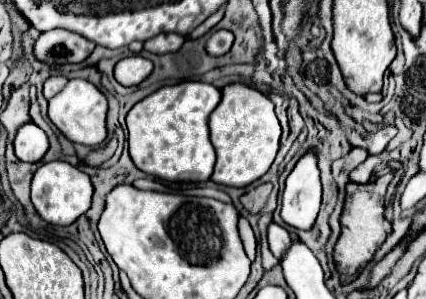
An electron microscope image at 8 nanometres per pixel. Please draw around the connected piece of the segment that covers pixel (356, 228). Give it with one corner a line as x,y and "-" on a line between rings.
387,173
383,177
379,177
375,183
365,183
365,185
357,185
357,183
349,183
347,185
347,197
345,197
345,209
341,215
341,237
335,245
335,265
337,271
341,275
341,283
351,283
357,279
357,275
361,273
361,269
373,259
375,251
383,245
383,241
387,239
387,235
393,231
391,223
385,219
385,191
387,185
391,183
393,173

